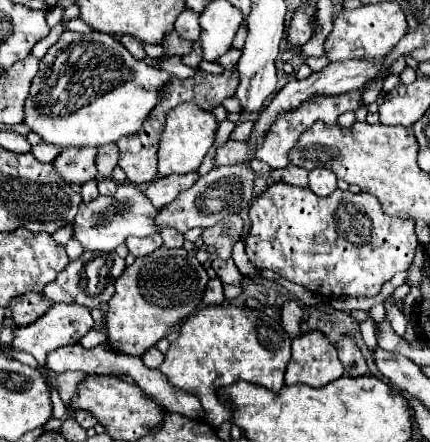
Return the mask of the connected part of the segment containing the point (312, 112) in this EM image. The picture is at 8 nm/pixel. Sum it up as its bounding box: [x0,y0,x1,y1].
[257,91,361,169]

